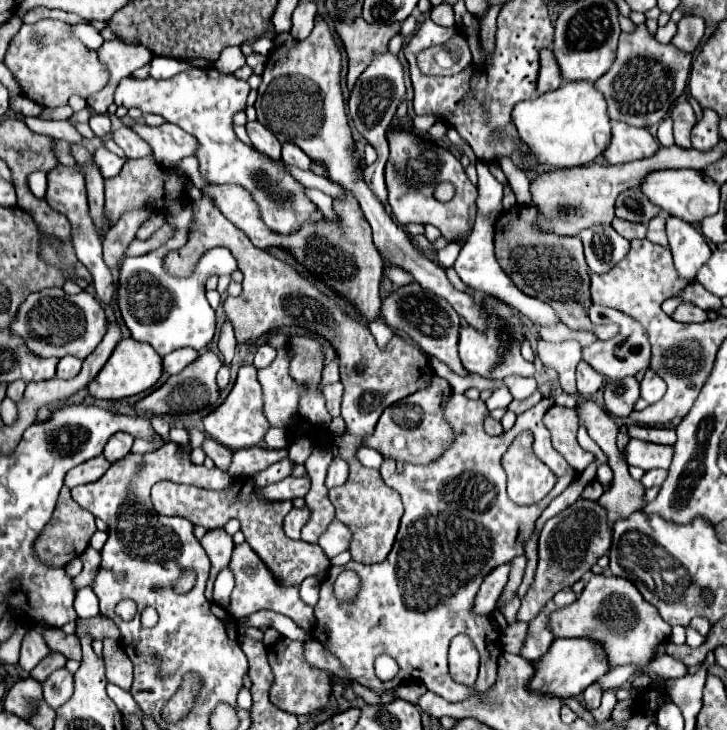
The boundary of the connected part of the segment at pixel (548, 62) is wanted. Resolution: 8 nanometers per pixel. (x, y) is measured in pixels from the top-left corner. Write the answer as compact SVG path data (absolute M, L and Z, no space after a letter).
M545 48L541 52L541 70L539 70L539 80L537 80L537 90L539 94L557 90L563 84L563 76L559 72L559 66L555 64L555 54L551 48Z

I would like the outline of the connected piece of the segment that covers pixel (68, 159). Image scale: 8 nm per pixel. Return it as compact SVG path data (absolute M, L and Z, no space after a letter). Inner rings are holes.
M57 140L55 142L55 152L57 152L57 158L59 158L59 162L63 166L75 166L75 160L73 160L73 156L71 156L69 146L67 146L65 140Z

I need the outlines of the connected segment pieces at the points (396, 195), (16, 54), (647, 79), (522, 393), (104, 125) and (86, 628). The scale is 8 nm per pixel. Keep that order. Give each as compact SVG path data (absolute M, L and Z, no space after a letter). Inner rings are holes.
M395 128L389 132L389 148L391 148L391 154L385 164L385 180L389 190L389 204L397 222L399 224L409 224L409 222L431 224L439 228L445 240L465 242L473 228L473 222L469 218L469 208L475 204L479 194L477 194L477 186L469 182L459 160L449 150L437 146L435 142L419 138L409 132L395 130ZM443 180L453 182L457 188L455 198L447 204L437 202L433 196L433 188Z
M39 20L37 24L23 24L7 48L5 64L15 74L23 96L47 108L65 106L73 94L87 98L89 94L101 90L109 80L109 74L99 62L97 52L75 40L69 32L69 24L61 20Z
M641 24L635 32L621 34L617 60L613 62L611 70L595 82L595 88L605 94L611 120L649 128L663 120L673 102L683 94L691 70L691 60L691 54L675 48L673 44L659 44L647 32L645 24Z
M507 376L503 380L503 384L509 388L511 396L517 400L523 400L527 396L531 396L537 390L537 382L535 378L521 378L521 376Z
M93 114L89 120L89 126L95 132L95 136L99 138L107 138L111 132L111 120L107 114Z
M95 616L95 618L76 620L76 633L75 635L81 639L81 636L89 634L95 640L103 640L103 638L115 638L117 642L121 640L121 632L115 626L115 622L111 618L105 616Z

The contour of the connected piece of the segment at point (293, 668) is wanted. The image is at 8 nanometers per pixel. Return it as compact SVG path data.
M279 638L275 644L267 648L267 658L273 670L273 686L269 690L271 702L291 714L311 714L321 710L329 696L331 696L331 674L319 668L311 668L311 664L305 660L305 646L303 642L295 642L289 638Z

